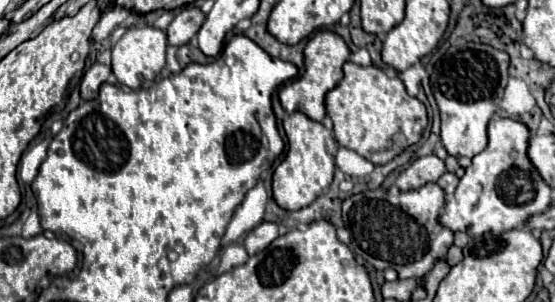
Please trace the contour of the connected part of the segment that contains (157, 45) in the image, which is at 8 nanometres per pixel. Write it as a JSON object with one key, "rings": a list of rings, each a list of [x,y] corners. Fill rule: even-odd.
{"rings":[[[144,25],[144,27],[130,27],[120,39],[118,43],[112,47],[112,71],[116,75],[116,79],[122,85],[128,85],[130,89],[138,89],[142,85],[142,81],[146,79],[154,79],[164,63],[166,63],[166,33],[162,29]]]}

